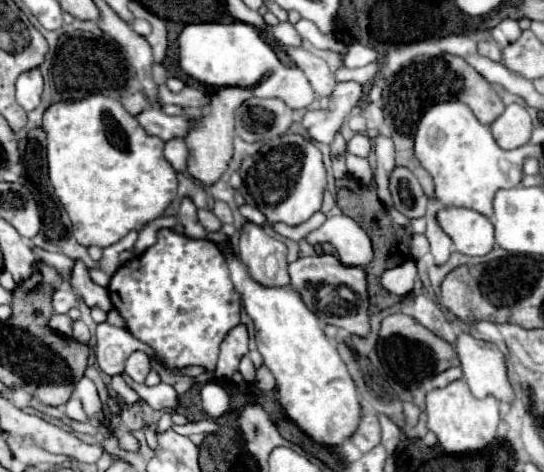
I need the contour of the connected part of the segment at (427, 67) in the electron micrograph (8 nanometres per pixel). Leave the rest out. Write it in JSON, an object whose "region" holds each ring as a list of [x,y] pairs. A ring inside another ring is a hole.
{"region":[[[456,55],[416,59],[410,65],[402,67],[394,75],[394,81],[388,85],[388,101],[384,105],[384,119],[396,147],[396,165],[408,167],[418,177],[428,197],[434,195],[434,183],[428,171],[424,171],[424,167],[420,167],[420,161],[414,157],[414,133],[416,133],[420,117],[432,105],[442,101],[452,101],[452,99],[466,103],[476,115],[476,119],[484,125],[492,125],[504,111],[504,103],[500,95],[496,93],[496,89],[474,67],[470,67],[462,57],[456,57]]]}

